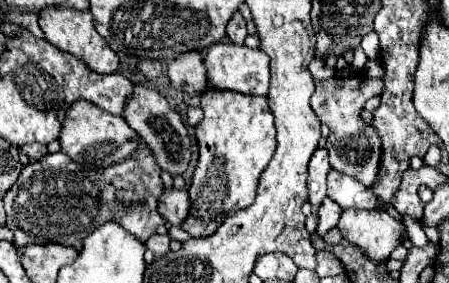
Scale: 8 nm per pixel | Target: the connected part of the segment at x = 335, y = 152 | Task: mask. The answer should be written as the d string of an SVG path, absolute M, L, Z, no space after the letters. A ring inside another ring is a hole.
M361 71L353 73L351 77L333 77L327 81L317 81L317 89L311 97L311 107L317 117L329 127L327 137L327 151L331 169L339 173L349 173L363 185L371 187L377 177L377 167L381 167L381 139L375 129L361 119L361 111L365 109L365 101L375 97L383 91L383 81L363 75ZM339 137L349 139L349 143L339 141Z

